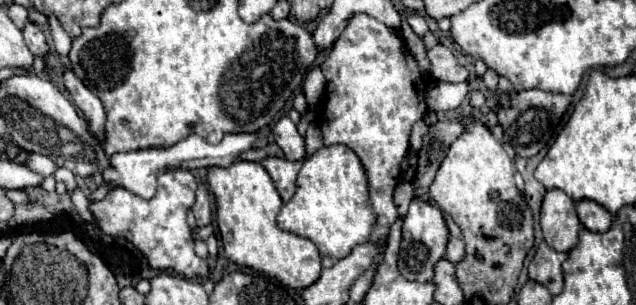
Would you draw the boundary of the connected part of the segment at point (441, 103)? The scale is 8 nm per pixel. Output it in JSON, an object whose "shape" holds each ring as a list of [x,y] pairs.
{"shape":[[[448,82],[432,84],[432,110],[434,112],[454,110],[454,108],[460,106],[460,102],[466,98],[468,92],[470,92],[468,82],[462,82],[462,84],[448,84]]]}

